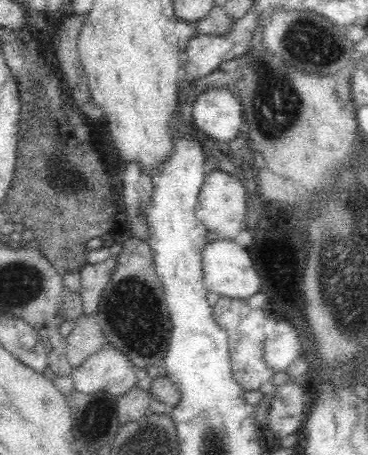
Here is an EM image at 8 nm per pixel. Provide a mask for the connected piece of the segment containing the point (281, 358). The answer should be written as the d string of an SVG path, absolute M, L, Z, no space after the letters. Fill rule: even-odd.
M279 321L275 325L275 333L263 341L263 360L269 369L285 372L299 357L301 344L297 333L289 321Z

